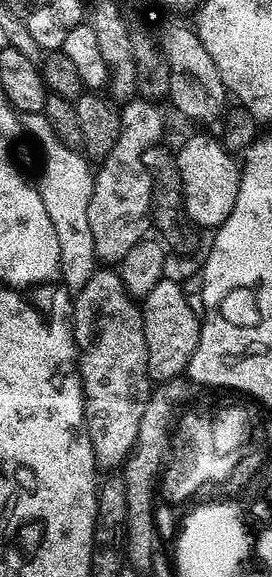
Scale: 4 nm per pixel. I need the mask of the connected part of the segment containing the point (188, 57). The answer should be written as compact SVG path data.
M169 26L159 34L159 49L165 55L171 84L169 85L168 101L185 118L193 122L213 122L224 115L227 109L227 91L219 76L219 68L215 68L215 60L207 56L207 48L199 40L196 29L185 26Z

